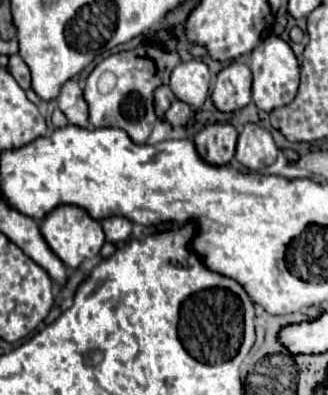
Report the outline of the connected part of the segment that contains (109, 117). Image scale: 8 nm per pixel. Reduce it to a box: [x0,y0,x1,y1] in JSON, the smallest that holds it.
[83,44,181,144]

